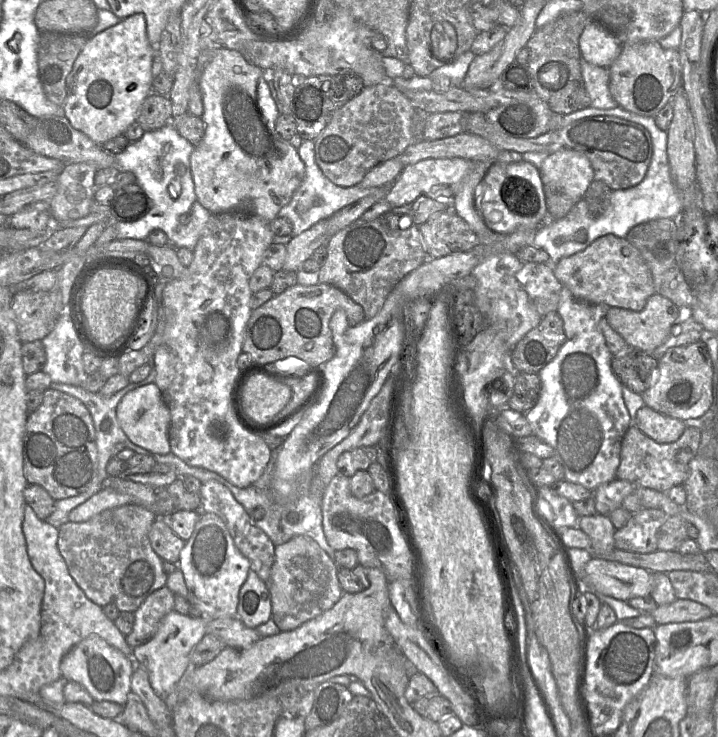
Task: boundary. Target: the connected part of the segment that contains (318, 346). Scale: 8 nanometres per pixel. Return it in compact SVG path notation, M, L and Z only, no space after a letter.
M320 282L309 286L297 283L252 310L242 352L247 353L256 364L295 357L310 366L322 366L335 353L329 321L338 309L345 312L350 326L356 326L365 320L363 308L337 287Z

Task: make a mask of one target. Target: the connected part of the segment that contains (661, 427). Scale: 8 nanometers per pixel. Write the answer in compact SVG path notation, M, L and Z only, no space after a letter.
M644 405L637 410L634 425L657 443L671 443L681 437L687 423Z

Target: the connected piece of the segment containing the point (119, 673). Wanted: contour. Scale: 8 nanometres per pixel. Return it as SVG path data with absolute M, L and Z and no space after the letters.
M90 635L73 647L61 661L62 677L83 685L95 701L125 705L131 692L134 661L98 635Z

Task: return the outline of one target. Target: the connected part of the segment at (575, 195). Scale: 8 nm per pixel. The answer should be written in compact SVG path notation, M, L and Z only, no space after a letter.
M571 149L547 154L538 170L546 189L562 192L575 204L583 198L594 180L589 159L583 153Z

